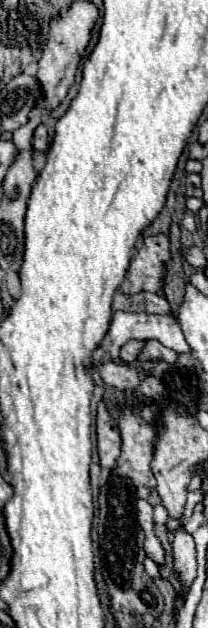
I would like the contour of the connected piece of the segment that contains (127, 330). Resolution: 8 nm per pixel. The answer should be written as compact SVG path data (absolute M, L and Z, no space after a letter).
M116 311L110 323L110 331L106 333L102 345L112 353L112 361L118 365L130 365L118 359L120 347L130 341L146 341L146 339L158 339L164 347L174 349L176 353L190 353L190 347L186 347L186 339L182 335L182 329L178 327L178 321L172 315L148 315L148 313L126 313Z

